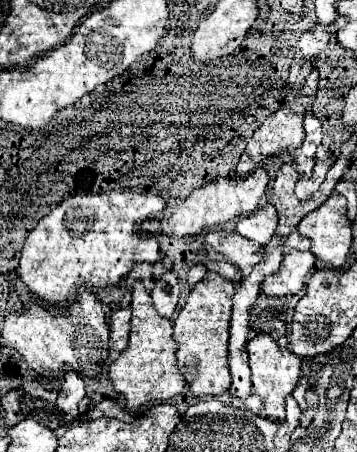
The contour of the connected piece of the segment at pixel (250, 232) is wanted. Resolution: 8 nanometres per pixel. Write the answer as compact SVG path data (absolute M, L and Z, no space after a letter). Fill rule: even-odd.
M265 202L261 208L257 208L257 212L239 218L235 224L235 230L241 236L245 236L261 246L269 244L269 240L275 234L275 228L277 228L277 210L269 202Z

